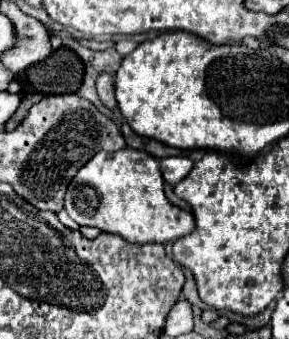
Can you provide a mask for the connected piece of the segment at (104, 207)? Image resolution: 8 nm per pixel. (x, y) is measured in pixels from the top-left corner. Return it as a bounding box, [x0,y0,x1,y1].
[65,149,195,245]

